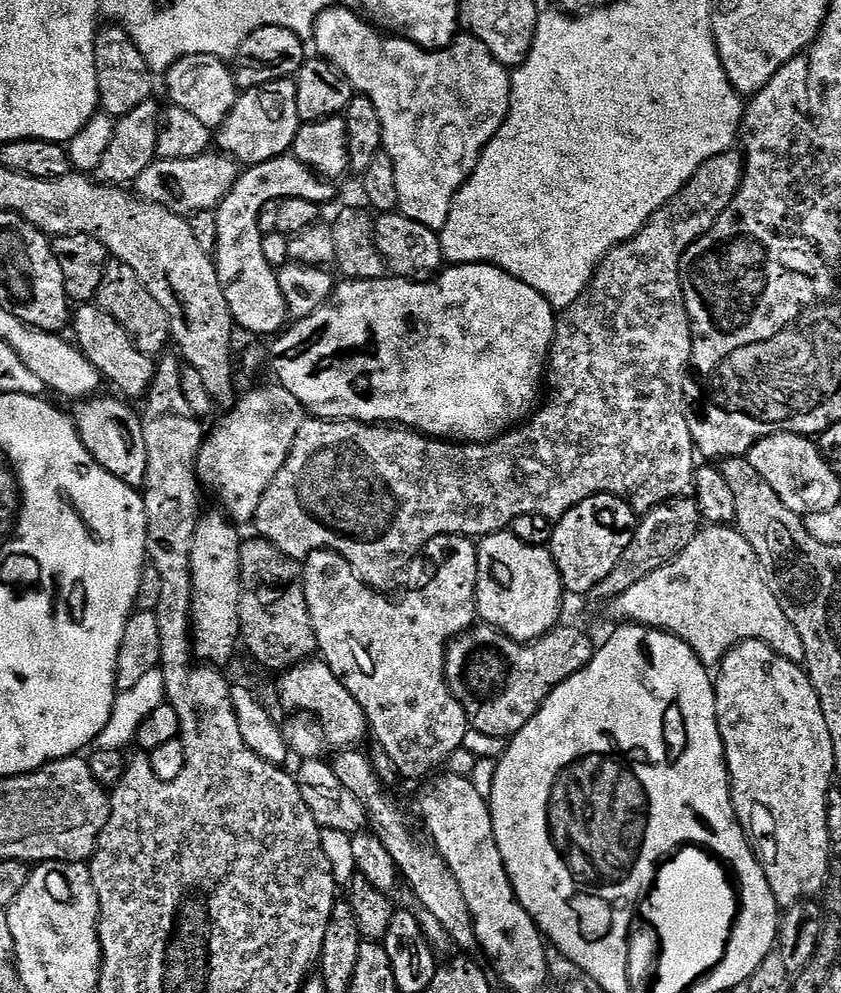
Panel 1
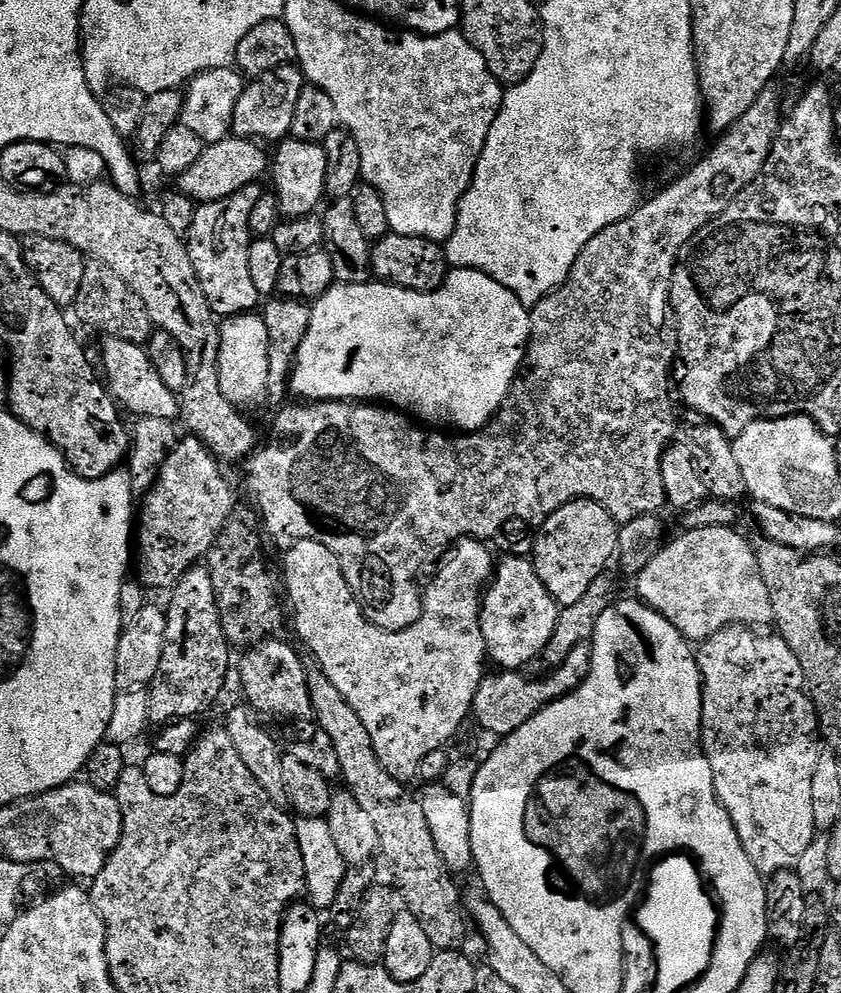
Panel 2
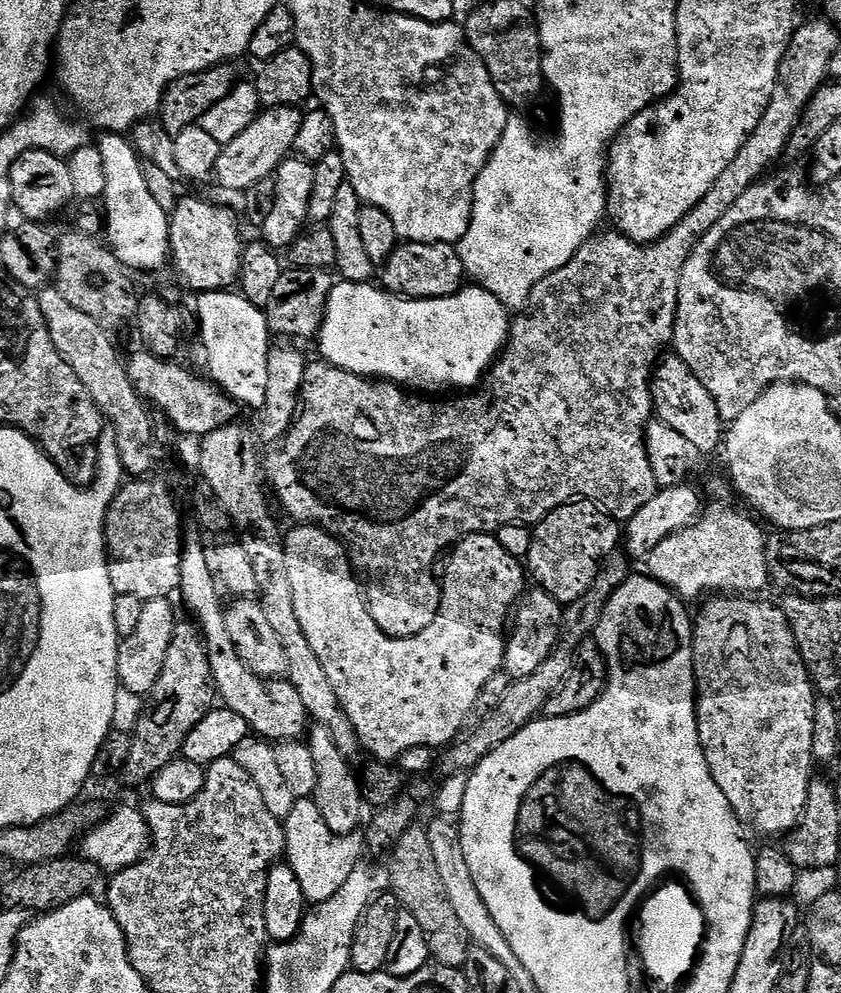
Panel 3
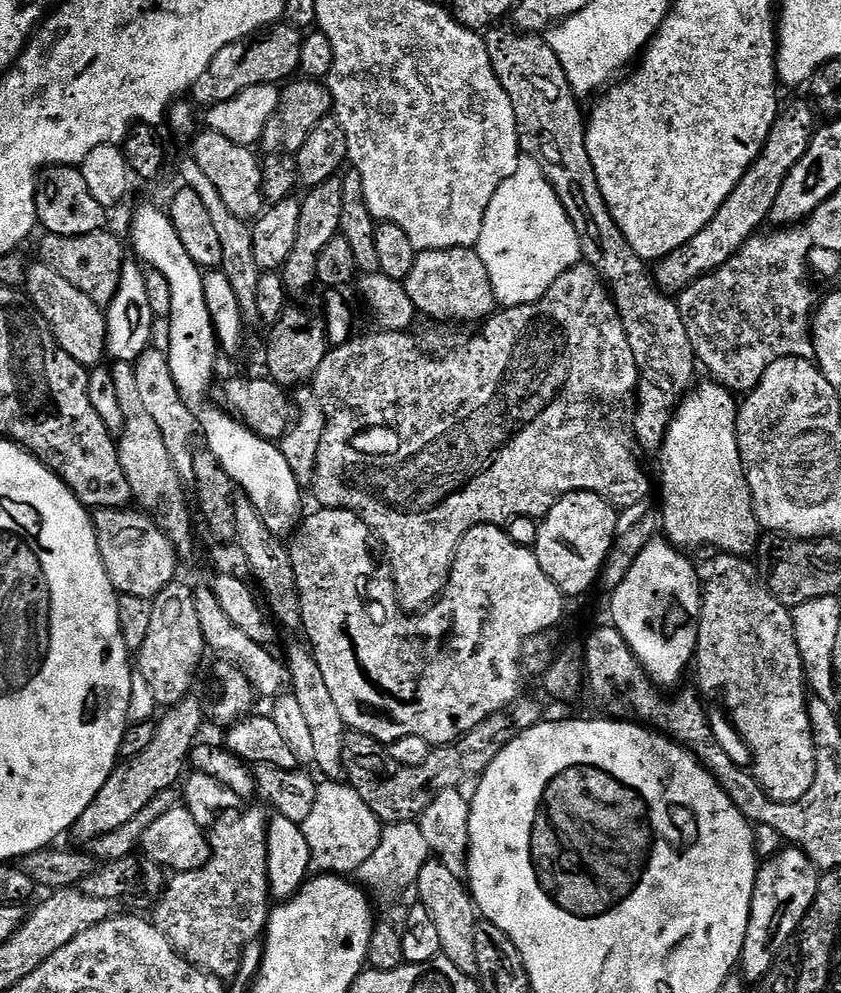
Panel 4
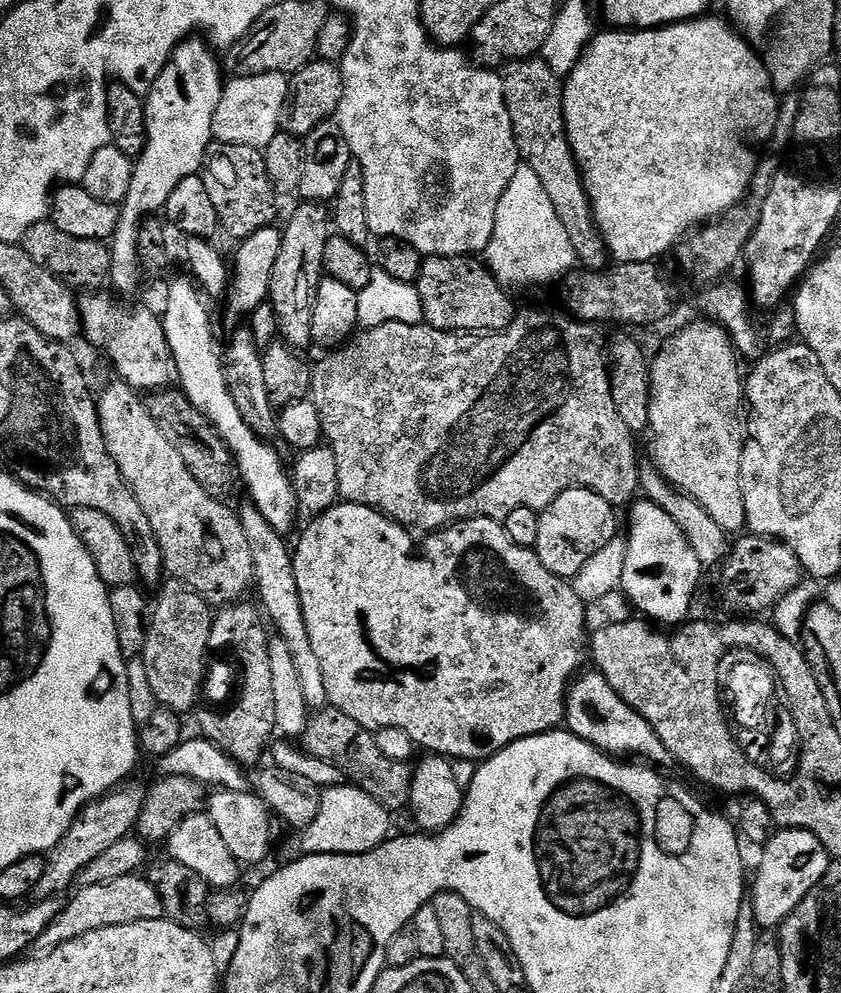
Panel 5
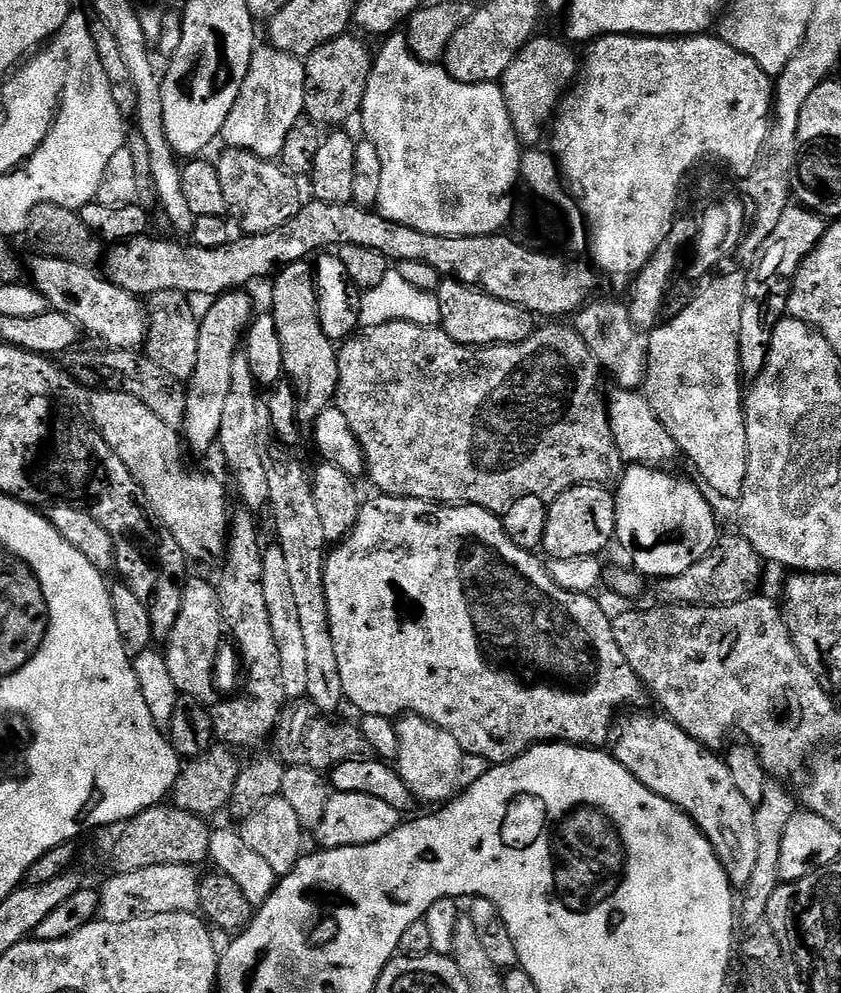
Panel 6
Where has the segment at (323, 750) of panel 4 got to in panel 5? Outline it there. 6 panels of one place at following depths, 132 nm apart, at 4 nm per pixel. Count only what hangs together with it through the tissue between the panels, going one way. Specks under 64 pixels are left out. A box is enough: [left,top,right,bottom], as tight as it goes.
[239,503,329,710]

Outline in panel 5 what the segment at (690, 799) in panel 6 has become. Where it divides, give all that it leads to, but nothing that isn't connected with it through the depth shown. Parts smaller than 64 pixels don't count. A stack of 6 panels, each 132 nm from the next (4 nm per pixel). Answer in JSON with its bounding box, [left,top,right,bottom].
[564,671,674,766]

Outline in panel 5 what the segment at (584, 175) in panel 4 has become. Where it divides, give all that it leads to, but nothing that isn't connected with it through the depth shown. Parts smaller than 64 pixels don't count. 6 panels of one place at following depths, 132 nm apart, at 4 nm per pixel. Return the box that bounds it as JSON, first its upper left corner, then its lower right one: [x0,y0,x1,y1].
[502,58,609,270]

